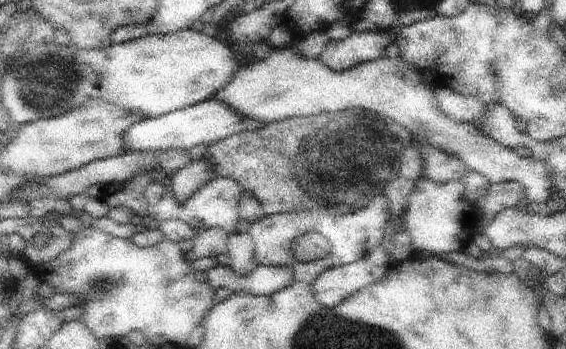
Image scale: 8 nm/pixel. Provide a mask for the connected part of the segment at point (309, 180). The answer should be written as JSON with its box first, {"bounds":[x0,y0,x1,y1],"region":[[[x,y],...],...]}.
{"bounds":[203,109,413,217],"region":[[[345,109],[341,113],[319,113],[313,117],[291,117],[269,123],[259,131],[231,135],[203,151],[215,171],[215,179],[233,179],[243,191],[249,191],[263,207],[265,217],[293,211],[315,211],[327,215],[349,215],[367,207],[387,185],[399,177],[403,151],[413,145],[409,131],[367,109]]]}

